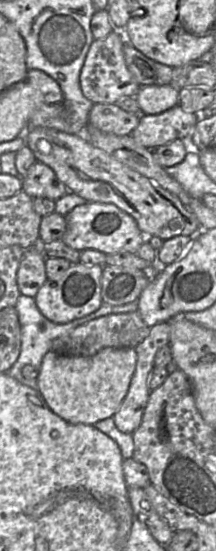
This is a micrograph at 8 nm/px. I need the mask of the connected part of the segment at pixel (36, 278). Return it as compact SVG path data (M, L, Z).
M39 242L24 251L17 271L17 285L21 294L35 297L38 290L47 280L45 259L42 252L42 243Z

